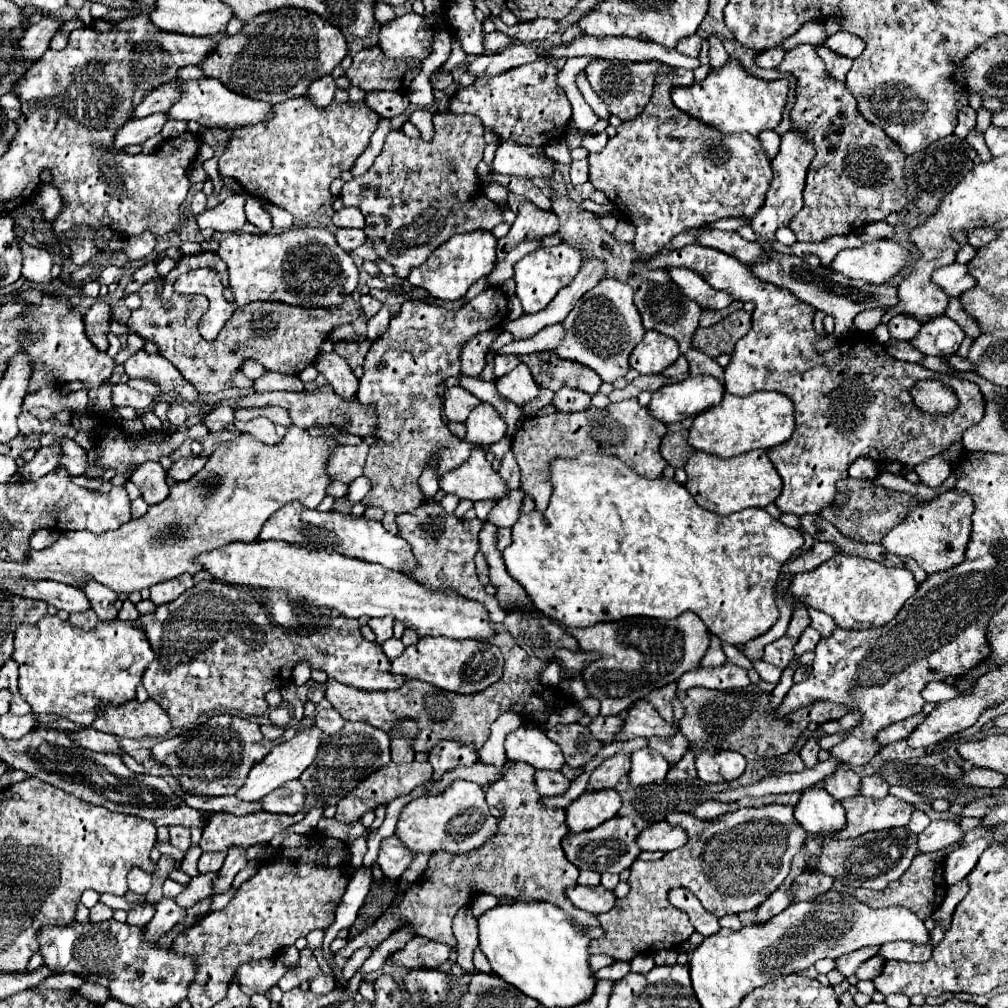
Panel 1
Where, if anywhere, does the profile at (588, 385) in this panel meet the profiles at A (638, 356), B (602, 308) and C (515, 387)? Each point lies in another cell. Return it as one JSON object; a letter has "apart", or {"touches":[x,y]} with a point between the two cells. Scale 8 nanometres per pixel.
{"A":"apart","B":{"touches":[581,364]},"C":{"touches":[531,373]}}

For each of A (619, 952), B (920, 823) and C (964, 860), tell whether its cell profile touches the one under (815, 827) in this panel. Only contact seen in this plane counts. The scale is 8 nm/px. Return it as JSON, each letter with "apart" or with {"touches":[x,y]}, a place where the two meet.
{"A":{"touches":[798,822]},"B":"apart","C":"apart"}

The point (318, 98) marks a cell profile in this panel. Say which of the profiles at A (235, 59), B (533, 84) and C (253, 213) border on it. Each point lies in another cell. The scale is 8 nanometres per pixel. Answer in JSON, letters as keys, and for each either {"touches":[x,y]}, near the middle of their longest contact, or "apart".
{"A":{"touches":[314,80]},"B":"apart","C":"apart"}

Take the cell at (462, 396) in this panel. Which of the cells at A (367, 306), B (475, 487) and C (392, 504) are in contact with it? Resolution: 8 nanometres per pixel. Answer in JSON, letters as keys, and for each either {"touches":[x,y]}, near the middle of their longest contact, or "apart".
{"A":"apart","B":"apart","C":{"touches":[441,402]}}

